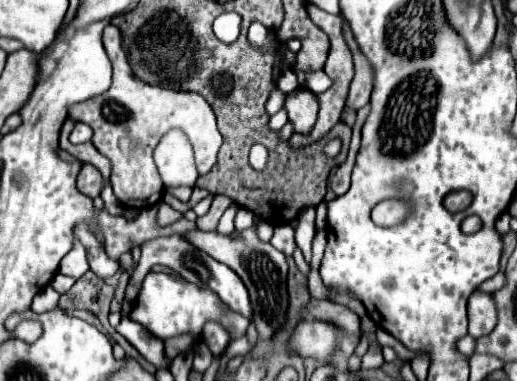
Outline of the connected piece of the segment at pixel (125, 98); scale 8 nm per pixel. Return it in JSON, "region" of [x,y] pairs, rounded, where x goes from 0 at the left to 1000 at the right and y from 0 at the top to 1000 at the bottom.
{"region":[[[207,68],[199,84],[199,121],[219,168],[219,220],[195,252],[164,262],[133,283],[133,304],[180,336],[184,388],[215,420],[215,488],[226,525],[246,546],[288,546],[315,514],[315,478],[296,425],[304,373],[331,341],[350,336],[373,394],[385,462],[400,457],[420,430],[420,404],[431,362],[420,341],[420,315],[400,262],[377,241],[335,241],[308,226],[288,226],[269,210],[234,121],[234,84],[226,68]]]}

